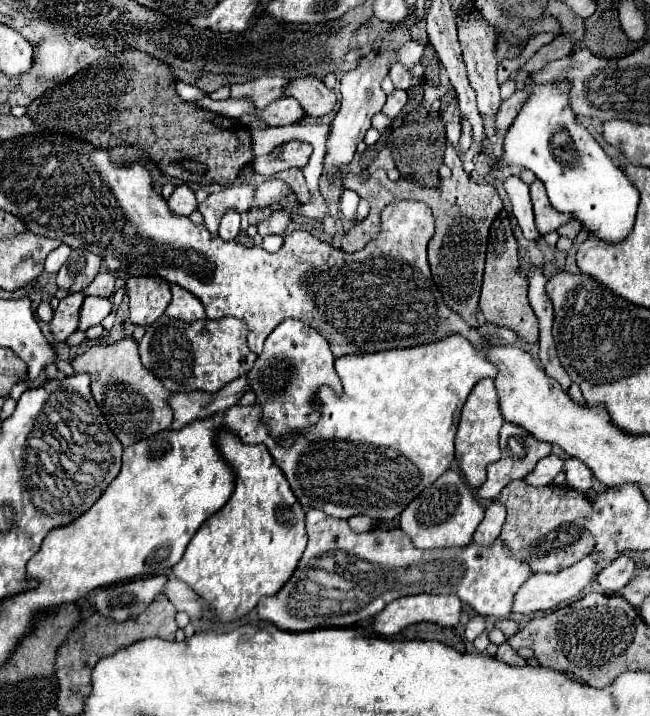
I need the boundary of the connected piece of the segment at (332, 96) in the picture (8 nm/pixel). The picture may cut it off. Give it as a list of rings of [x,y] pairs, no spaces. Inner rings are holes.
[[[316,77],[294,79],[288,85],[288,95],[294,97],[298,103],[302,103],[302,109],[310,117],[322,117],[330,113],[336,103],[336,93],[326,89],[324,81]]]

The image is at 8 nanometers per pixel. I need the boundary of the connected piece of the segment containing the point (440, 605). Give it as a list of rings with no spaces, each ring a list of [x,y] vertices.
[[[422,593],[422,595],[408,595],[402,599],[396,599],[374,617],[372,627],[380,635],[396,635],[398,631],[406,629],[414,623],[436,623],[442,627],[454,627],[460,621],[462,613],[462,601],[456,595],[434,595],[434,593]]]

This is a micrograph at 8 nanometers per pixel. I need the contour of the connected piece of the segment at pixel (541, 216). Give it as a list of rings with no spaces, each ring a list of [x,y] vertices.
[[[536,179],[530,185],[530,195],[532,195],[532,205],[534,205],[534,217],[536,217],[536,229],[540,235],[546,235],[550,231],[556,231],[560,225],[572,221],[572,215],[554,211],[554,207],[550,207],[550,201],[546,199],[546,191],[544,185]]]

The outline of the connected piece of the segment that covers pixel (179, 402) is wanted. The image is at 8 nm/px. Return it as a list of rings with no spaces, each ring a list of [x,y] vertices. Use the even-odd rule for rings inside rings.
[[[238,377],[222,387],[218,393],[208,391],[192,391],[192,393],[176,393],[170,397],[170,407],[174,411],[172,429],[180,429],[196,419],[206,419],[212,413],[224,411],[238,403],[238,399],[248,391],[246,377]]]

